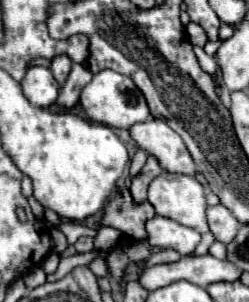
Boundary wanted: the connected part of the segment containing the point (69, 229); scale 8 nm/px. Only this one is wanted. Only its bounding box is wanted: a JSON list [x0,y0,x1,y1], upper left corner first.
[58,222,96,244]

